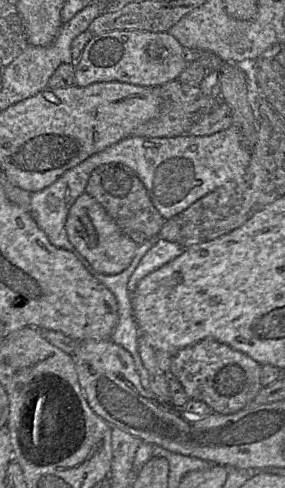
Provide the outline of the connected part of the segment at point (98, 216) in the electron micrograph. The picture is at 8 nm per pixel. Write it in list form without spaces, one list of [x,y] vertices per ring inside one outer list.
[[[82,193],[69,209],[65,222],[69,241],[97,272],[115,275],[131,264],[138,244],[128,237],[106,210],[89,194]]]

